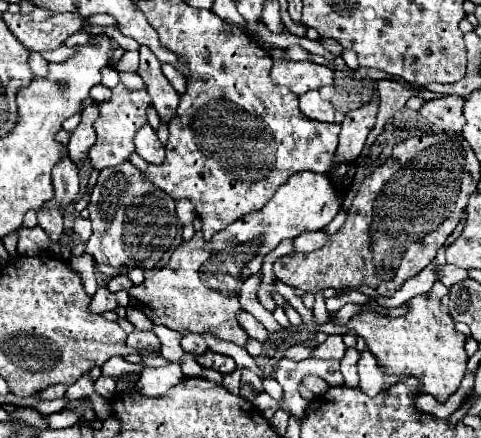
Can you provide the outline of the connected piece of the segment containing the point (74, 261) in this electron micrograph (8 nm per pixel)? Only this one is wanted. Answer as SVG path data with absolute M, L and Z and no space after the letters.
M84 253L84 255L80 255L80 257L70 257L68 259L68 265L76 271L76 273L80 273L80 277L82 277L82 283L84 283L84 289L86 289L86 293L92 297L94 293L96 293L96 289L98 289L98 283L96 283L96 263L94 263L94 259L88 255L88 253Z

